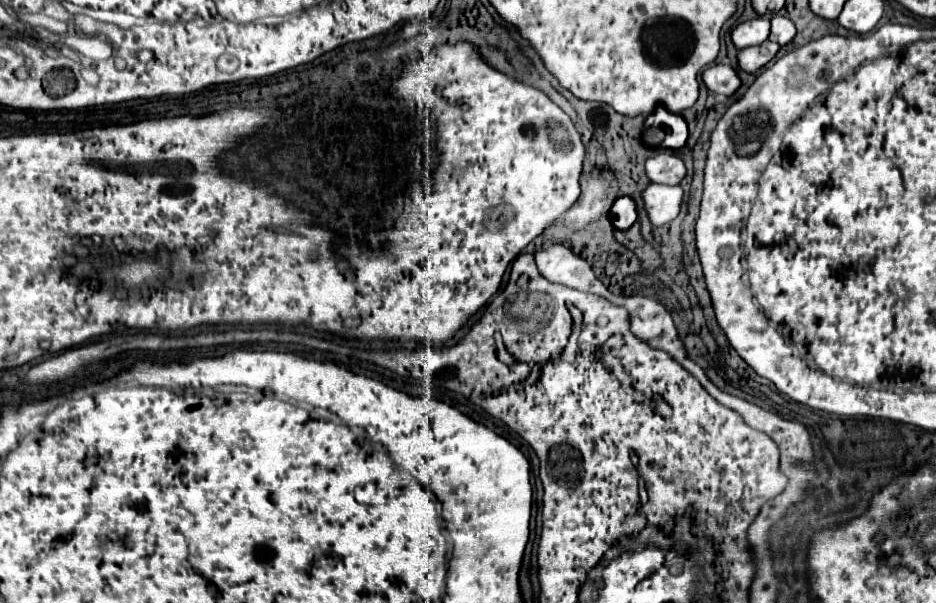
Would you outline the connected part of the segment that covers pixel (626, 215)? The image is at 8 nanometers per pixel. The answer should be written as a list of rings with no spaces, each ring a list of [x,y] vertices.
[[[620,196],[614,202],[612,210],[610,210],[610,220],[612,220],[614,228],[628,230],[634,224],[634,220],[636,220],[636,206],[634,206],[634,202],[630,198],[626,198],[626,196]]]

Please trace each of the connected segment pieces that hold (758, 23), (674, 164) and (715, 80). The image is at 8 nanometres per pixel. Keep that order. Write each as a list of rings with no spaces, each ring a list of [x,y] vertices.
[[[760,16],[760,18],[754,18],[754,20],[748,20],[748,22],[742,22],[738,24],[734,30],[732,30],[732,42],[738,50],[742,48],[748,48],[748,46],[756,46],[756,44],[762,44],[768,40],[768,34],[770,34],[770,18],[766,16]]]
[[[664,150],[646,160],[646,174],[652,182],[672,186],[672,184],[680,184],[680,180],[686,174],[686,168],[676,154],[670,154]]]
[[[714,64],[714,66],[708,66],[704,72],[702,72],[702,80],[706,84],[706,88],[710,92],[716,92],[716,94],[724,94],[724,96],[730,96],[736,92],[736,88],[740,86],[740,78],[738,74],[734,72],[732,66],[724,66],[724,64]]]

